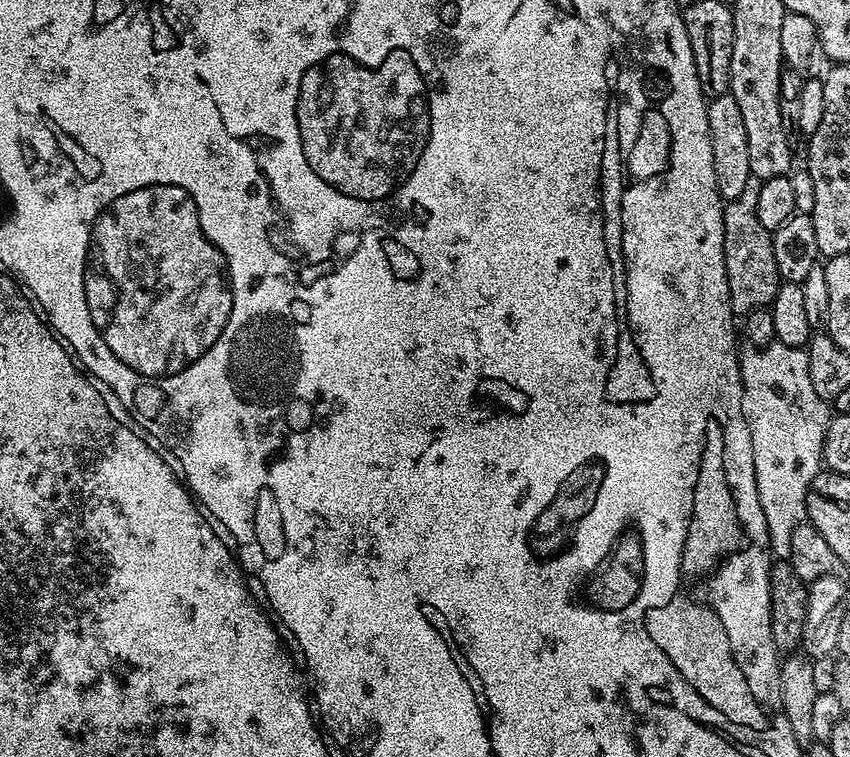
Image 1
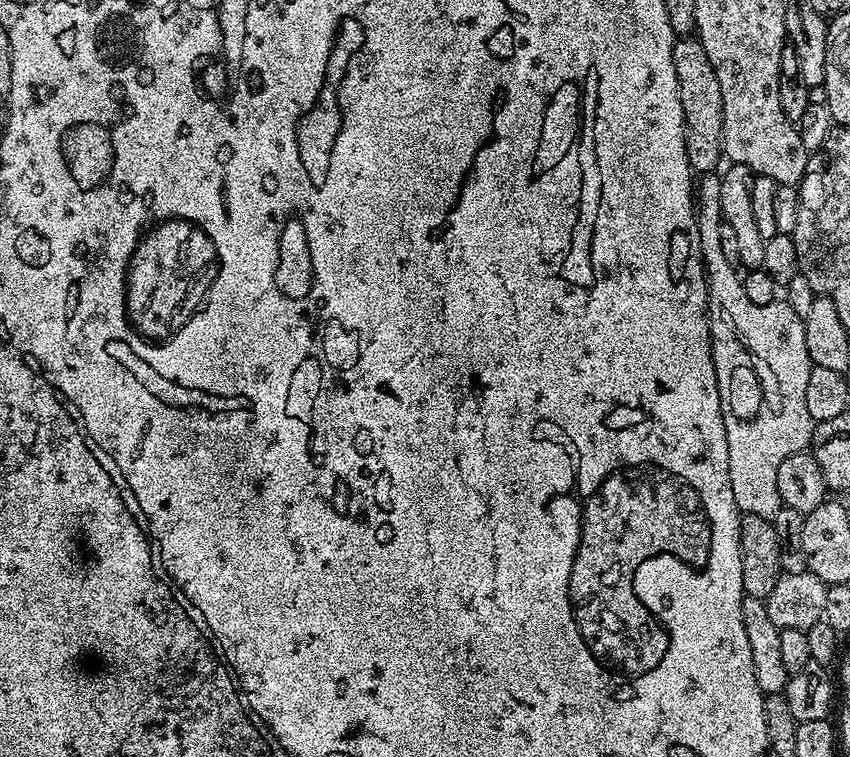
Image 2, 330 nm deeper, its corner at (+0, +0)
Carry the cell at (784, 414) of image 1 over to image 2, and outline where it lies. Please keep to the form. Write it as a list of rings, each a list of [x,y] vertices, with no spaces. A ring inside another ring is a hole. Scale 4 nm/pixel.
[[[704,174],[698,180],[698,230],[704,259],[704,274],[708,278],[708,325],[712,335],[712,357],[718,378],[718,394],[722,406],[722,418],[726,426],[728,461],[730,462],[730,486],[734,490],[734,502],[741,513],[773,517],[782,507],[778,494],[778,466],[794,454],[805,451],[812,442],[814,421],[806,410],[806,381],[810,379],[812,359],[806,354],[806,330],[803,319],[794,314],[783,299],[776,299],[766,306],[750,302],[739,271],[725,261],[721,251],[719,230],[724,225],[720,214],[720,176]]]

